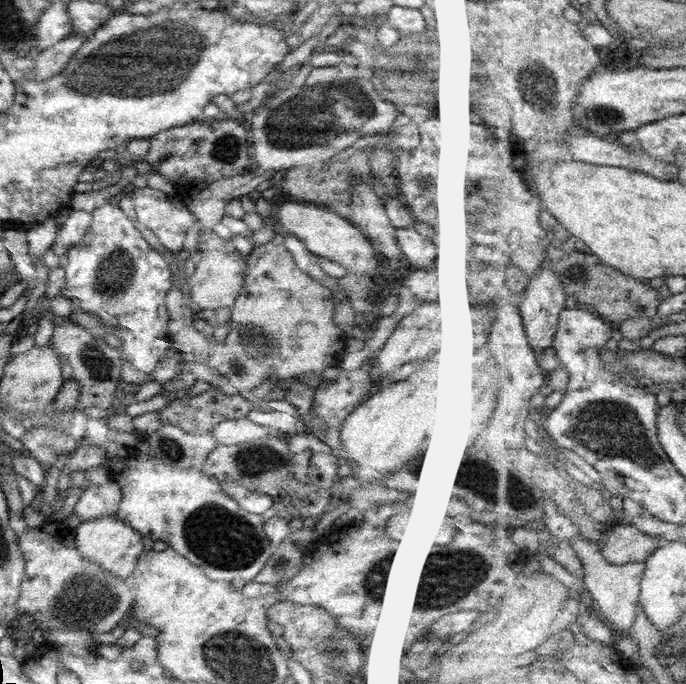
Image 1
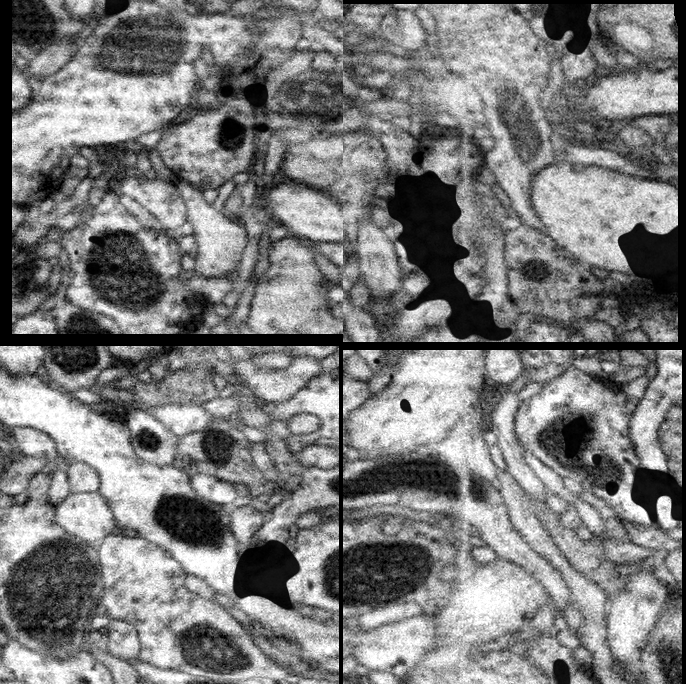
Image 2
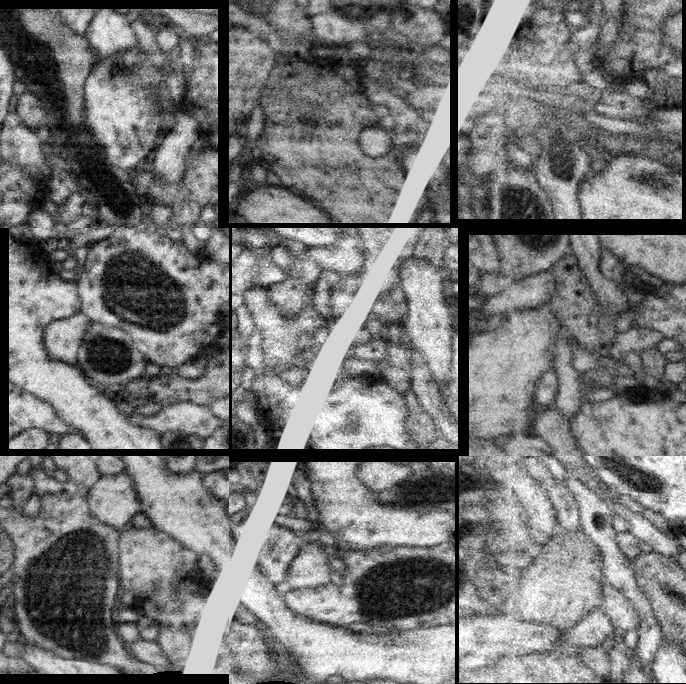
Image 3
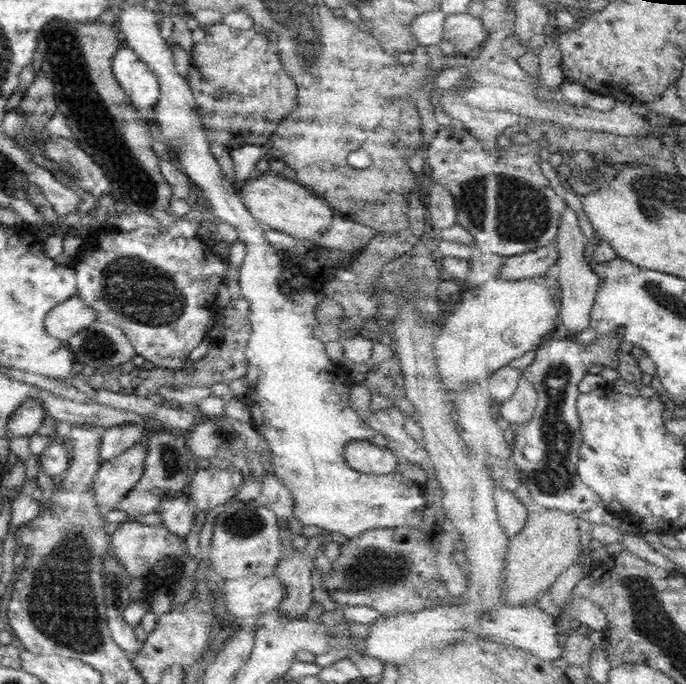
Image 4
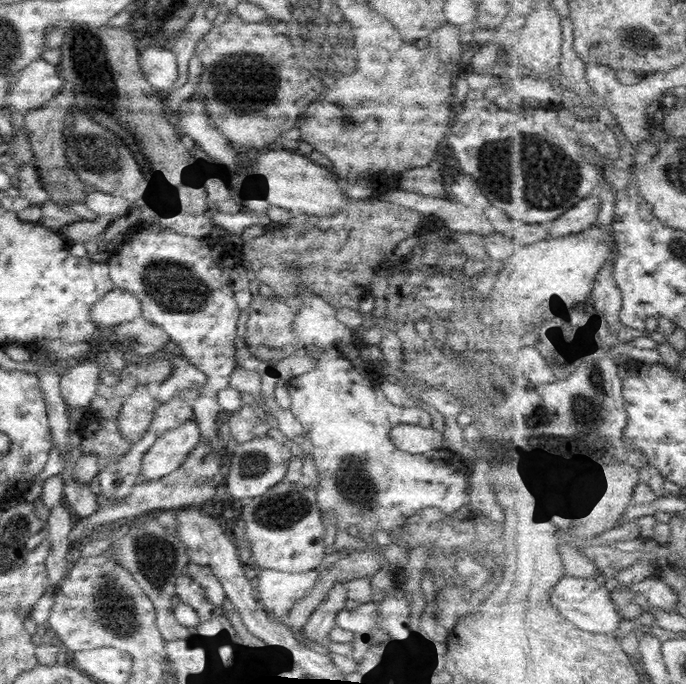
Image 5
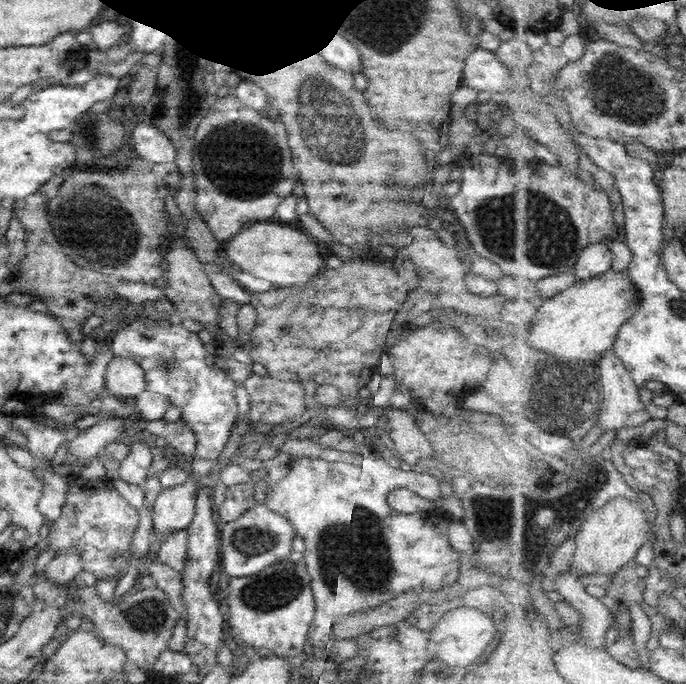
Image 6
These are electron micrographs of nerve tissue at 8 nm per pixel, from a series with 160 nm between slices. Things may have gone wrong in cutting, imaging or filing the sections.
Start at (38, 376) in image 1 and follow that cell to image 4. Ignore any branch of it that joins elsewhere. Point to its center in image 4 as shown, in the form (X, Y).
(65, 320)

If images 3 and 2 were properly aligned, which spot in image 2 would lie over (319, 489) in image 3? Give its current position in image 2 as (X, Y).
(281, 471)

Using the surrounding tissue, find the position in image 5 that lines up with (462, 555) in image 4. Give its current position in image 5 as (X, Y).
(506, 529)

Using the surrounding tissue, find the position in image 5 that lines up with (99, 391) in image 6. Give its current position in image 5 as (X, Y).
(103, 315)

